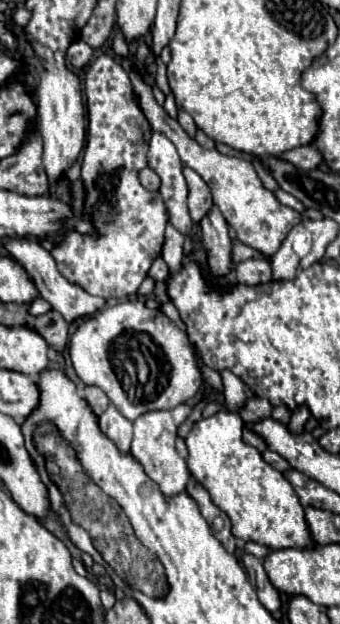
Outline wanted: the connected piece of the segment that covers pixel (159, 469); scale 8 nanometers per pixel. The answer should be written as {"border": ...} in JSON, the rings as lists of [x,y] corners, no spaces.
{"border":[[[181,403],[173,409],[167,411],[149,411],[133,421],[133,445],[131,445],[131,455],[137,463],[143,465],[145,473],[149,479],[153,479],[159,485],[159,491],[165,497],[173,497],[177,493],[185,491],[185,485],[189,481],[189,469],[183,457],[175,451],[175,437],[177,437],[177,427],[187,419],[191,413],[191,407],[187,403]]]}

